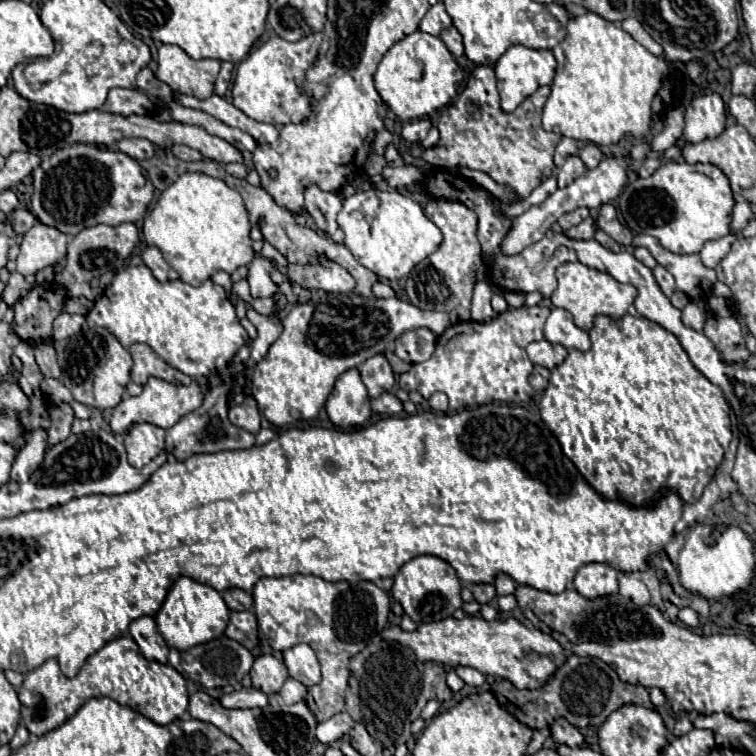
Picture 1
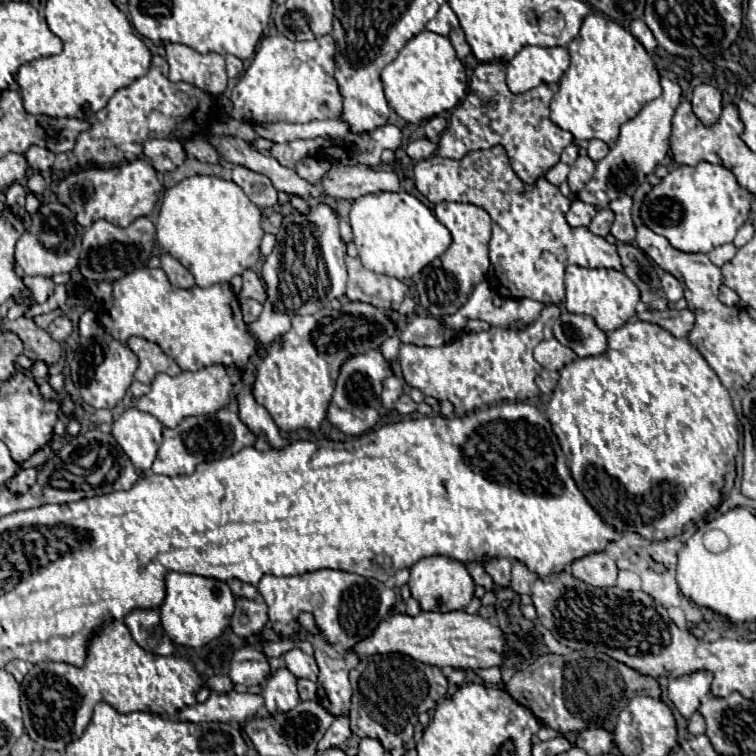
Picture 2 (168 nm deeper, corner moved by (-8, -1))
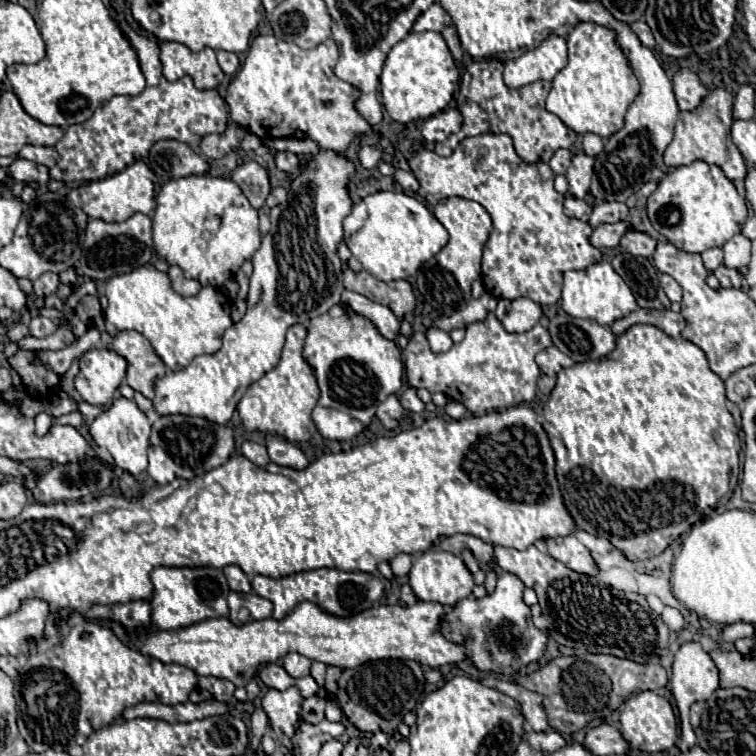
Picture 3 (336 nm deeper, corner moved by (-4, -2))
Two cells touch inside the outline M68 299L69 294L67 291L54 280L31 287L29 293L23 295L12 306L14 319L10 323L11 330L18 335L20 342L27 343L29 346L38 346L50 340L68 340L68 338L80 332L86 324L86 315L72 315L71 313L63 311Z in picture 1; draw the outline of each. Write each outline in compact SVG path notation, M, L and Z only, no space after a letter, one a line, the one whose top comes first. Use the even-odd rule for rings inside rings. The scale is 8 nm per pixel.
M47 281L41 285L31 287L27 295L23 295L12 306L14 312L13 322L10 323L13 333L18 335L20 342L27 343L29 346L38 346L45 341L54 340L53 338L53 323L65 309L65 304L69 299L69 294L57 281Z
M63 311L53 323L54 340L68 340L71 336L75 336L86 324L86 315L79 315Z

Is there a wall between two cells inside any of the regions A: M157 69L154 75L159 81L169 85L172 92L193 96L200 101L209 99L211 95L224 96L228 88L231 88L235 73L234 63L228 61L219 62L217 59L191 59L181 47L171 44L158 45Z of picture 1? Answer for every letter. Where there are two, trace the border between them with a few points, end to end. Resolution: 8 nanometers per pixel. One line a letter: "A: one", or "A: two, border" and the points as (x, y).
A: two, border (220, 62), (213, 84), (214, 93)

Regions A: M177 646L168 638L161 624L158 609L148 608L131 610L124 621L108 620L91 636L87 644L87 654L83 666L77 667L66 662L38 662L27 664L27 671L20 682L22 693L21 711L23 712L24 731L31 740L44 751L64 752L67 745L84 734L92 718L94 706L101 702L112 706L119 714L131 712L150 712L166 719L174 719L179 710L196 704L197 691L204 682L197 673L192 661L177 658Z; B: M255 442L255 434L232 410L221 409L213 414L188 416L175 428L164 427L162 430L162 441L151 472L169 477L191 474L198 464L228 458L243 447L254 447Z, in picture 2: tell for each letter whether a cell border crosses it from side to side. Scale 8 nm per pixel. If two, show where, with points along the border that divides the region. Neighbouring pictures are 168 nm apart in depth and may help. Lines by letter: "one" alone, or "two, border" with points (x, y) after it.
A: two, border (124, 621), (123, 623), (132, 639), (146, 651), (161, 655), (175, 654)
B: one

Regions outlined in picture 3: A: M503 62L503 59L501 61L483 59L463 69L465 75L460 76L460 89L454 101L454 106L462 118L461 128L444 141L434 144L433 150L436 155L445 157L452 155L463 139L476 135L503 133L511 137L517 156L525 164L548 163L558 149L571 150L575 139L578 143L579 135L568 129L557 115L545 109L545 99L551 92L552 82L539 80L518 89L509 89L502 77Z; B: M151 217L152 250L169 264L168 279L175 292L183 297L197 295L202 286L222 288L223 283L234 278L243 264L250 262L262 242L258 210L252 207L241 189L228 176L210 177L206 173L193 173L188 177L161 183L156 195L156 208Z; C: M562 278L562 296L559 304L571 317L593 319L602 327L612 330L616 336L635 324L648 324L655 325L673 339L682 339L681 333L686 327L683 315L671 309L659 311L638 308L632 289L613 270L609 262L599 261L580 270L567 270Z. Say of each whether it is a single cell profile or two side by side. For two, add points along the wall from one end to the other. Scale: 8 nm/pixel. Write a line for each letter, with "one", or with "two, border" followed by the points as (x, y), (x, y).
A: one
B: two, border (169, 264), (174, 263), (186, 278), (193, 278), (202, 285)
C: two, border (638, 308), (615, 320), (609, 327)

